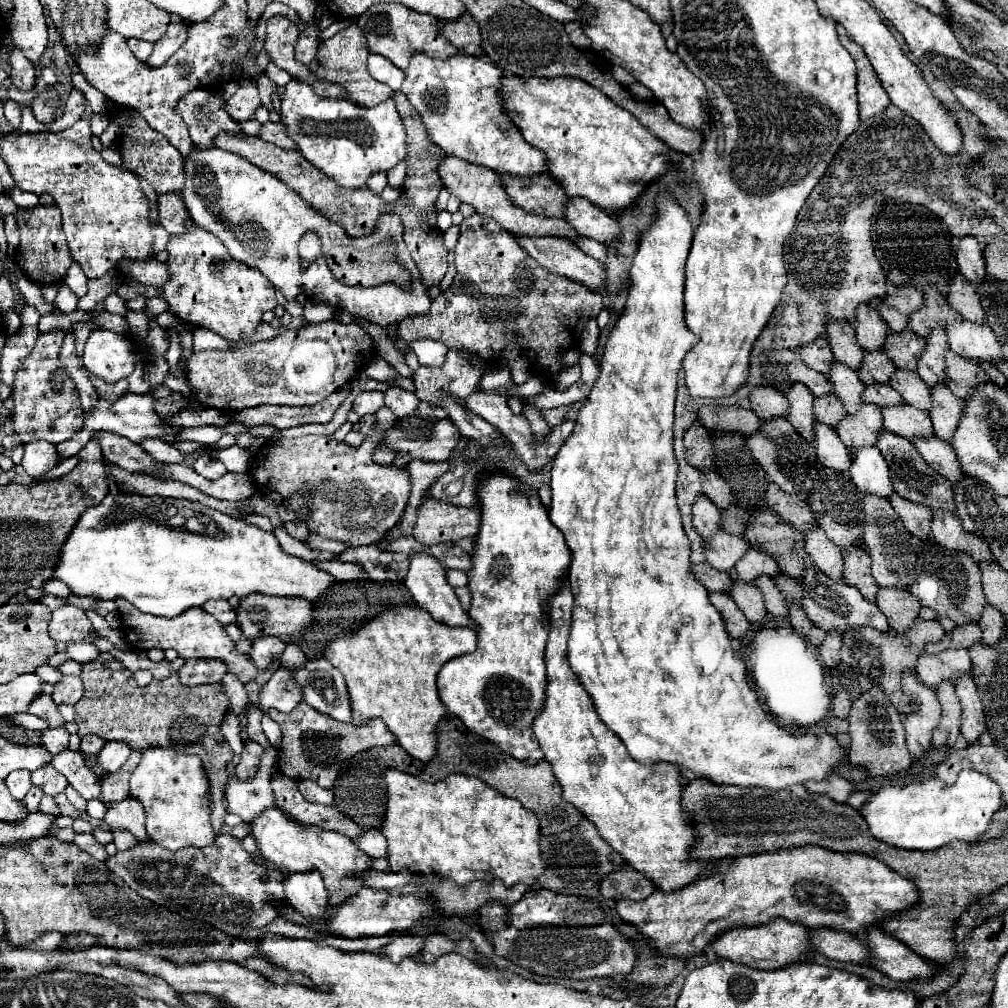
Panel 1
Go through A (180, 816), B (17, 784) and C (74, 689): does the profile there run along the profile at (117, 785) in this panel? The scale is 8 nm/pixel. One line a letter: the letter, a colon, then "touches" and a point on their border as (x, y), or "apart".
A: touches (132, 772)
B: apart
C: apart

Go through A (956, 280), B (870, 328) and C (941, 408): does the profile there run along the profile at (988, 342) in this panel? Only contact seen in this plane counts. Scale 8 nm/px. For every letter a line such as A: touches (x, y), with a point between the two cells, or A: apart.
A: touches (971, 321)
B: apart
C: apart

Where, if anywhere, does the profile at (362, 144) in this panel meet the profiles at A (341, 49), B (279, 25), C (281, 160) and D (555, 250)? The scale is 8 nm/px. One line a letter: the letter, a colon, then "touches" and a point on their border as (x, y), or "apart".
A: touches (369, 107)
B: touches (316, 93)
C: touches (325, 173)
D: apart

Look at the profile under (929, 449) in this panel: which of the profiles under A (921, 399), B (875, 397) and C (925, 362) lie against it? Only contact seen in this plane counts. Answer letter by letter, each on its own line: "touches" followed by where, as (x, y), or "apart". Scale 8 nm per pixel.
A: apart
B: apart
C: apart

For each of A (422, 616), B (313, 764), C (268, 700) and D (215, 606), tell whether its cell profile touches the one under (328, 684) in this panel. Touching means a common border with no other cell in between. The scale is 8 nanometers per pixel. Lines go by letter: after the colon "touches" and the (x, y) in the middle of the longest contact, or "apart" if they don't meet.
A: touches (345, 684)
B: touches (323, 713)
C: touches (295, 680)
D: apart

